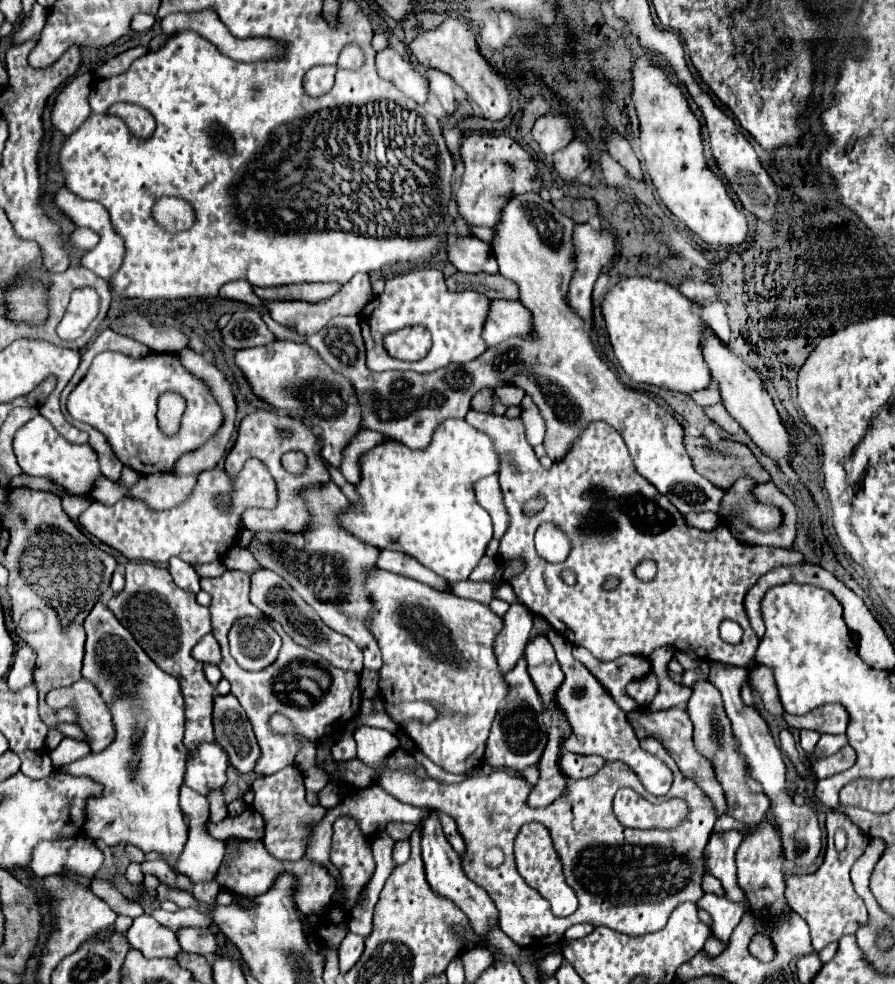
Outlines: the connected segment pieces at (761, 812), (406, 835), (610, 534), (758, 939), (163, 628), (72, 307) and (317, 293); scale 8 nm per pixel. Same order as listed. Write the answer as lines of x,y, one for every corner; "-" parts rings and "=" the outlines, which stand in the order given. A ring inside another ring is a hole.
697,680
691,690
693,690
693,694
689,698
687,712
695,726
695,736
693,736
695,748
699,754
703,754
705,758
711,760
717,780
721,782
721,786
725,790
727,804
737,804
737,808
745,808
747,812
753,812
753,824
757,824
769,810
769,798
763,792
759,792
759,794
751,792
751,788
745,782
747,780
747,764
735,748
735,740
731,736
731,722
725,716
719,690
709,680
=
391,822
387,824
385,830
395,841
408,840
414,831
414,825
404,822
=
469,410
465,416
465,422
473,428
485,432
495,442
495,452
499,452
499,484
505,496
505,506
511,514
511,526
507,534
501,538
499,546
499,560
523,560
525,570
519,576
513,576
509,580
518,600
522,601
530,611
537,616
546,619
553,628
565,636
573,646
587,648
595,658
601,660
613,660
623,654
641,654
649,656
653,650
661,646
673,646
675,650
693,648
701,660
709,662
725,662
725,664
737,664
737,666
751,666
753,656
759,644
759,638
749,626
747,614
743,610
743,598
747,590
771,568
783,566
783,564
797,564
803,562
803,554
795,550
785,548
773,548
773,546
747,546
739,544
737,538
733,538
731,530
725,524
719,524
711,532
701,532
685,522
681,512
655,490
653,484
643,480
635,472
635,466
629,458
627,446
621,438
621,434
611,428
605,422
589,424
583,438
575,444
575,448
561,460
555,462
549,470
545,470
539,464
539,458
535,456
533,448
527,444
523,434
523,424
519,418
509,420
505,416
493,416
477,410
-
543,498
545,506
537,514
525,514
525,502
-
551,522
571,542
571,554
563,564
547,564
543,558
537,556
533,536
535,530
543,524
-
643,558
653,558
657,562
657,576
651,582
641,582
635,578
633,568
-
563,570
571,570
577,576
577,582
573,586
565,584
561,578
-
607,576
617,576
621,584
607,592
601,588
-
723,620
735,620
743,628
743,640
741,644
733,646
721,640
719,626
=
753,936
749,944
749,952
763,962
771,962
775,958
775,946
769,936
=
129,562
125,566
125,580
127,584
123,592
113,596
107,608
133,634
147,656
161,670
181,682
181,692
185,698
185,746
193,754
199,744
213,742
213,688
203,674
203,664
191,656
193,646
211,632
209,610
199,606
195,596
177,588
167,568
159,568
149,562
=
83,286
71,294
69,308
57,326
57,334
63,340
79,338
85,332
85,328
93,321
93,317
89,317
89,290
91,288
=
289,284
277,288
255,288
255,294
261,300
303,300
303,302
319,302
331,298
339,292
339,284

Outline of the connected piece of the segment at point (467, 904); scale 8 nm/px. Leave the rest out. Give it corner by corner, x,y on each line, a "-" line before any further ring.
429,812
421,820
421,828
423,828
423,840
421,840
423,862
425,862
425,872
429,870
429,886
431,886
431,890
435,894
451,900
457,908
461,908
467,914
467,918
471,920
471,926
475,928
475,934
477,936
483,934
493,922
497,922
495,904
491,904
491,898
487,896
487,892
483,892
483,888
479,888
477,884
467,880
467,876
463,872
463,866
461,866
461,858
453,852
451,844
447,842
435,812

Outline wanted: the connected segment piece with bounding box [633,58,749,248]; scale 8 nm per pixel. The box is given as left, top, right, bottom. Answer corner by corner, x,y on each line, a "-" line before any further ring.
639,58
633,66
633,100
635,100
637,116
641,120
641,154
645,158
647,172
655,184
659,198
701,240
713,246
721,246
721,248
739,246
747,238
747,230
749,230
747,218
735,208
733,200
727,196
723,180
719,180
713,172
707,170
703,146
701,146
701,126
695,114
689,110
689,104
681,88
669,82
669,70
659,64
653,64
647,58

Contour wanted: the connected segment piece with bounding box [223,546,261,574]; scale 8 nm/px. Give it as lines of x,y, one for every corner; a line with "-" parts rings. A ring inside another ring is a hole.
235,546
229,550
229,554
223,556
223,564
229,566
229,568
235,568
235,570
243,570
243,572
255,572
255,568
261,568
257,564
257,560
251,556
251,552
247,552
245,548
241,546

